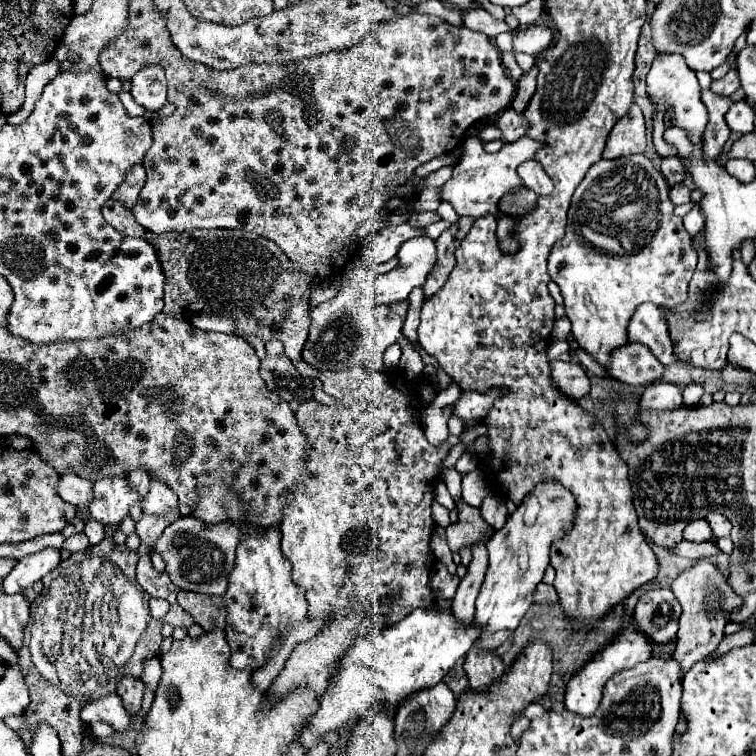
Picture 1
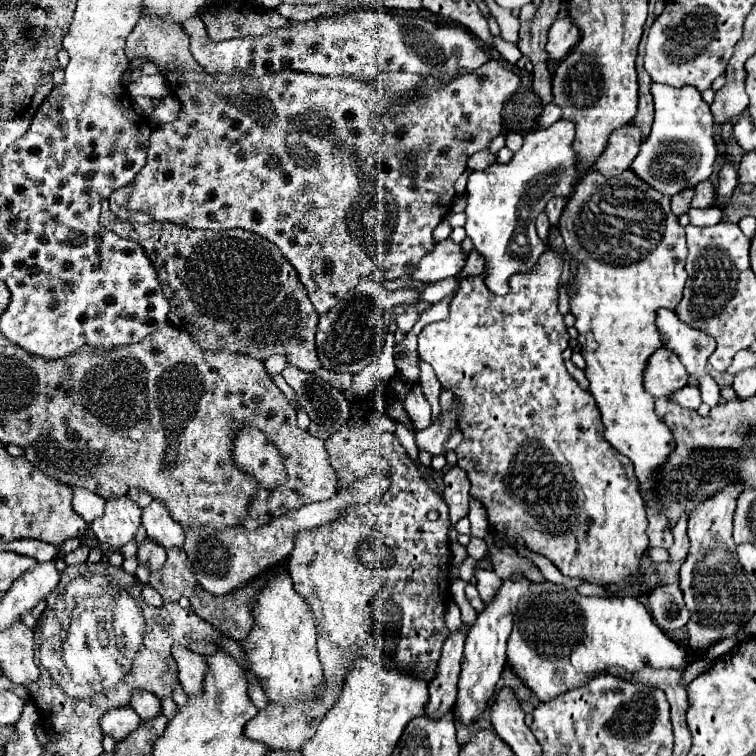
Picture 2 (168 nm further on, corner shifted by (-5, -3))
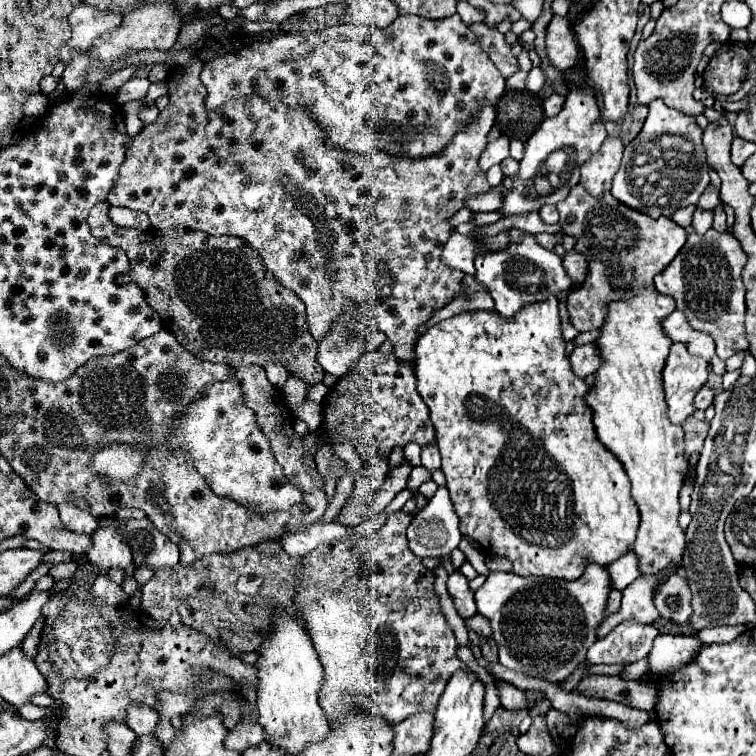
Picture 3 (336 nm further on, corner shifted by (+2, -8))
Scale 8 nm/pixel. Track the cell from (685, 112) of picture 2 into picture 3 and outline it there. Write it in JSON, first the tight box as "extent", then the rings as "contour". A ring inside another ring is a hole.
{"extent":[613,101,709,219],"contour":[[[653,101],[649,105],[649,117],[641,129],[641,133],[625,147],[621,167],[613,179],[613,197],[653,219],[671,217],[677,209],[683,209],[687,205],[697,205],[701,193],[709,185],[709,173],[707,173],[707,159],[705,159],[705,147],[701,143],[703,131],[695,123],[693,117],[685,117],[685,113],[677,113],[675,109],[669,109],[663,101]]]}

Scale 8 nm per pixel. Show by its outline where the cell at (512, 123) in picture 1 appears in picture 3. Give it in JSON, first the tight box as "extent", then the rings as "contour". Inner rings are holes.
{"extent":[543,95,565,117],"contour":[[[551,95],[549,99],[543,101],[543,109],[545,109],[545,115],[547,117],[555,117],[561,109],[563,109],[563,103],[565,103],[565,95]]]}

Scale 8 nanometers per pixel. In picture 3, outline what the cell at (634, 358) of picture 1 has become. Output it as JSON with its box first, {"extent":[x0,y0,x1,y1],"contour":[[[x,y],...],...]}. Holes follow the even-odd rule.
{"extent":[663,343,709,425],"contour":[[[673,343],[667,365],[663,369],[665,399],[669,405],[669,419],[683,425],[693,413],[693,397],[705,385],[709,363],[701,357],[689,355],[683,343]]]}

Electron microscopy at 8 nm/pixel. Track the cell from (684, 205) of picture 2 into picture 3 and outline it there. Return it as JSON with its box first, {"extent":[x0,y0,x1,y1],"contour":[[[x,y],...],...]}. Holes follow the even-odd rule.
{"extent":[671,205,695,227],"contour":[[[695,205],[683,207],[683,209],[675,211],[675,213],[671,215],[671,219],[673,219],[677,225],[681,225],[681,227],[689,227],[689,225],[691,225],[691,219],[693,219],[693,211],[695,211]]]}

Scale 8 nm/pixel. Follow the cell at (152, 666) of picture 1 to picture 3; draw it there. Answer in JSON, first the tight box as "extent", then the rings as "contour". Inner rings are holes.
{"extent":[155,721,175,749],"contour":[[[161,721],[157,725],[157,731],[155,731],[155,737],[161,741],[161,747],[167,749],[171,743],[173,743],[173,735],[175,735],[175,729],[171,727],[169,721]]]}

